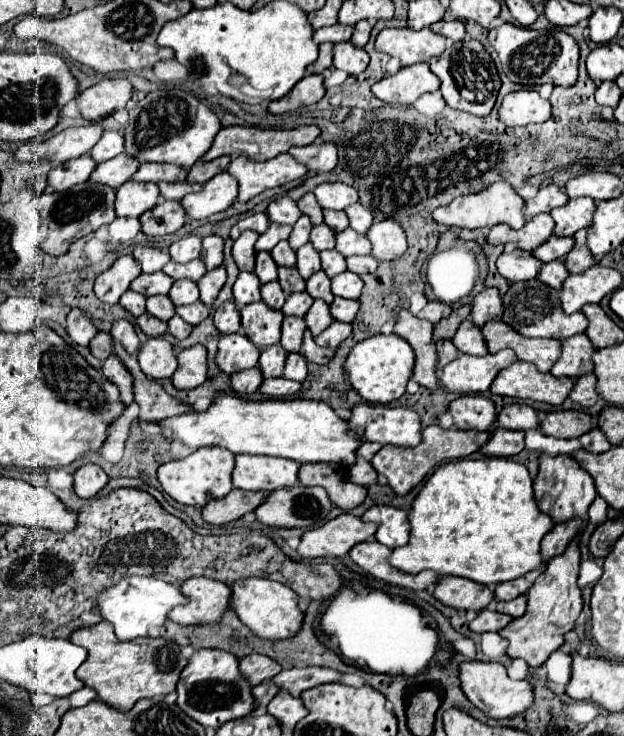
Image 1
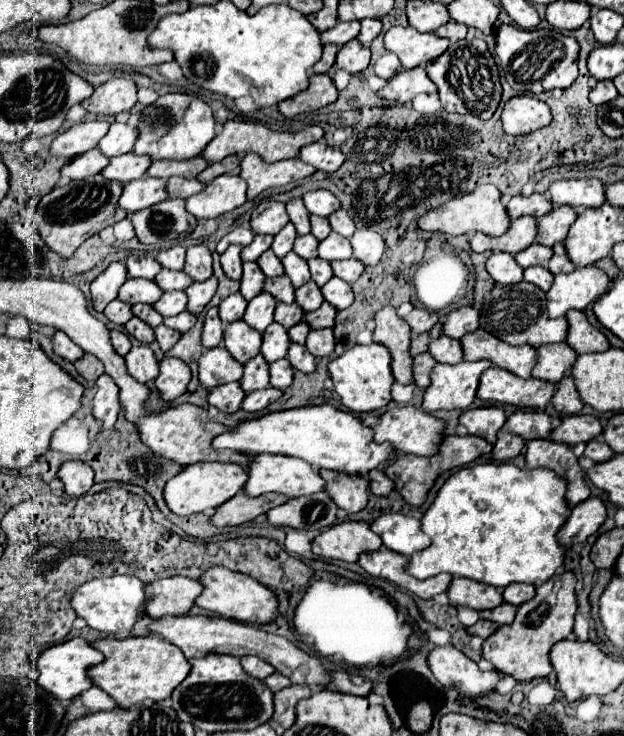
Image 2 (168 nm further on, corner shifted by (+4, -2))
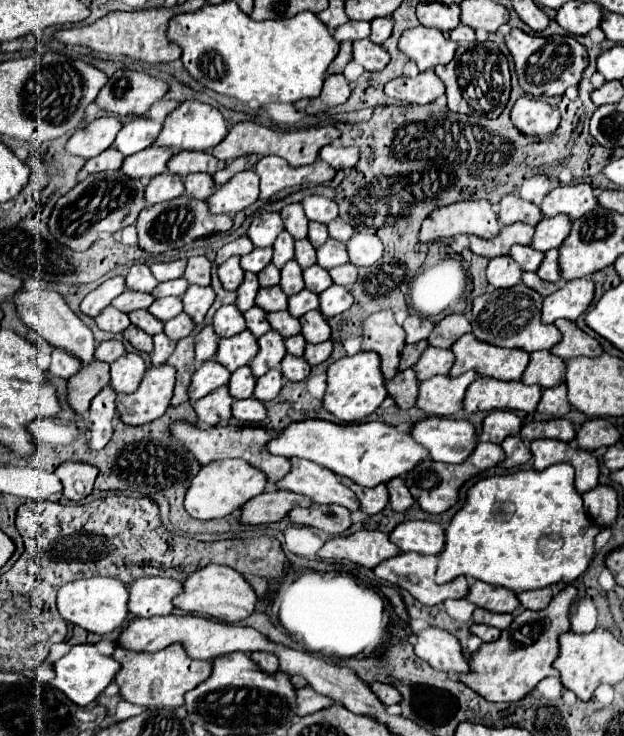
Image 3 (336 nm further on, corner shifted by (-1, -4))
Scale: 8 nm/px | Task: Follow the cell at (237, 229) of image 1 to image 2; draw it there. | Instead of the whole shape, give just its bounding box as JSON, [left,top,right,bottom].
[217,226,255,254]

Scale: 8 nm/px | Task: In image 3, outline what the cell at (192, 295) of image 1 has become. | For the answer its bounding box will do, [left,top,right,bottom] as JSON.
[148,298,182,322]

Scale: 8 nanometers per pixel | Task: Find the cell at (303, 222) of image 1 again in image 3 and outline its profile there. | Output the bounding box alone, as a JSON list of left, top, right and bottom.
[272,230,294,268]

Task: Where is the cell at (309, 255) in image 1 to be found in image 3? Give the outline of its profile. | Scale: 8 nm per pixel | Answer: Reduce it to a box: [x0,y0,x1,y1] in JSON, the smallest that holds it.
[280,260,304,296]

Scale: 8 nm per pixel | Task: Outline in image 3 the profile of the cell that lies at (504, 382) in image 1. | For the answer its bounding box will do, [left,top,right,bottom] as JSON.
[466,376,542,412]

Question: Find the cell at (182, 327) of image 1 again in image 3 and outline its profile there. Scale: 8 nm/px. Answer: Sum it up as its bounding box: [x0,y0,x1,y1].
[152,334,176,366]

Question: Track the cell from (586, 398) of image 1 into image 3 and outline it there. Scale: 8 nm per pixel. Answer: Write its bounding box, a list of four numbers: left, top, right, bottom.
[538,384,572,418]

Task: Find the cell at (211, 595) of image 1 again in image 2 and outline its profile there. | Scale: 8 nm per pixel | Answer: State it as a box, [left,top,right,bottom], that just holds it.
[143,576,203,620]

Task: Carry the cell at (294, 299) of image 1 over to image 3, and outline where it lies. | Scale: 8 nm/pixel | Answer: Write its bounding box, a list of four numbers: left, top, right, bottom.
[268,312,302,338]

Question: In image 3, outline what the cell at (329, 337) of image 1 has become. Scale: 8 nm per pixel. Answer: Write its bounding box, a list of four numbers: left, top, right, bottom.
[304,340,332,366]

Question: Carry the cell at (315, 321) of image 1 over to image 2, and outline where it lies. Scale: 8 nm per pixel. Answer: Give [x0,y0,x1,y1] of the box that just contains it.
[287,322,309,344]

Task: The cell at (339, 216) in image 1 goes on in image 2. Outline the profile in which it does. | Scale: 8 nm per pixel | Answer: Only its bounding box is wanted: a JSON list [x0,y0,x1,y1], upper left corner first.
[311,216,331,240]

